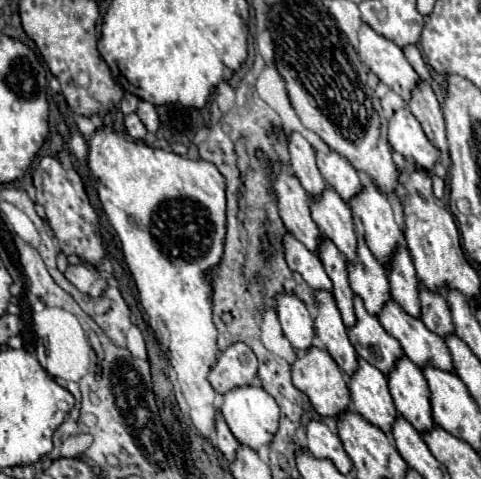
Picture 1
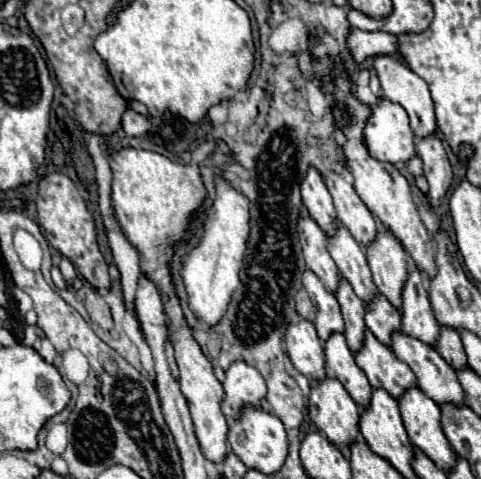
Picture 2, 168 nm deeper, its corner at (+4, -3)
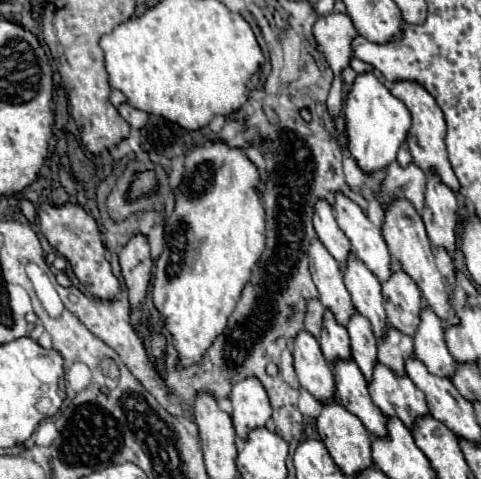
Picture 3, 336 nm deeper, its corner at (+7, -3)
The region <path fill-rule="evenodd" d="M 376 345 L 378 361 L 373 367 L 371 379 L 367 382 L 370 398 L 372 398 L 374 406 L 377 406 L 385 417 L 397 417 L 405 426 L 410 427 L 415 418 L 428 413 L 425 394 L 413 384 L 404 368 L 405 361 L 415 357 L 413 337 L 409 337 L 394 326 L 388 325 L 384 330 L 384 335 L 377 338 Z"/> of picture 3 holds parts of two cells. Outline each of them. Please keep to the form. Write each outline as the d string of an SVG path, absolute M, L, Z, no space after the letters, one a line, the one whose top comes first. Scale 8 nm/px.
M388 325L384 335L377 338L376 345L378 361L393 370L394 374L406 375L404 363L409 358L415 357L413 337Z
M381 361L373 367L367 387L374 406L385 417L399 418L405 426L412 426L415 418L428 413L425 394L413 384L411 378L394 374Z

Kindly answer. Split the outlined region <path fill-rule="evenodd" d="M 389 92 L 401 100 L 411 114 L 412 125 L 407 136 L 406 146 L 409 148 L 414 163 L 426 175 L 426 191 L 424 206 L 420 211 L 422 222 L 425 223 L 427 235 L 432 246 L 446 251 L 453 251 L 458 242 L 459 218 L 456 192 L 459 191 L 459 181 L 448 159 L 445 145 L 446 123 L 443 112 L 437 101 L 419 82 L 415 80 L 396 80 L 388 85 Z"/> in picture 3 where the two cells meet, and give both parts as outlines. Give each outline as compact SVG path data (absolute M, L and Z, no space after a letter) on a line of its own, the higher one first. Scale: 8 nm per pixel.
M396 80L388 85L388 89L395 98L407 106L411 114L412 125L409 129L406 146L409 148L416 166L424 171L435 169L443 184L449 186L451 190L459 191L460 184L449 162L445 145L446 123L435 98L415 80Z
M435 169L425 171L426 191L420 211L432 246L453 251L458 242L459 218L456 191L443 184Z

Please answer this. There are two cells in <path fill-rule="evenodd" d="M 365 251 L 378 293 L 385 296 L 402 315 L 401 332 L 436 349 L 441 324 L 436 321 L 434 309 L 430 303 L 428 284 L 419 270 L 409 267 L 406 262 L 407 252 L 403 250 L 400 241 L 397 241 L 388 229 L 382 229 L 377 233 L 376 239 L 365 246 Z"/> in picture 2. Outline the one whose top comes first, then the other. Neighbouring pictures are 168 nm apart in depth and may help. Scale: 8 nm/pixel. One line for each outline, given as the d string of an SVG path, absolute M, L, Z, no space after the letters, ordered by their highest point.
M388 229L380 230L365 251L378 293L402 313L402 290L412 271L406 262L407 252Z
M412 269L409 272L408 281L402 290L402 301L401 332L436 349L441 324L436 321L428 284L419 270Z

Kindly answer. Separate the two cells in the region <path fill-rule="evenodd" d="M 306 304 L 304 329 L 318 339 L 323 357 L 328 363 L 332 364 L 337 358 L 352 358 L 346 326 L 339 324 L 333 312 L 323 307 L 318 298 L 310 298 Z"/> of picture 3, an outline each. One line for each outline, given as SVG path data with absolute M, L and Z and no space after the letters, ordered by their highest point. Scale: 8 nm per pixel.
M310 298L306 304L307 312L305 312L304 329L311 333L315 339L319 339L326 308L323 307L321 300L318 298Z
M326 309L322 320L322 330L318 339L323 357L332 364L337 358L352 358L350 339L346 326L334 318L333 312Z

